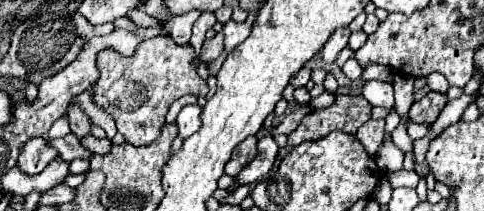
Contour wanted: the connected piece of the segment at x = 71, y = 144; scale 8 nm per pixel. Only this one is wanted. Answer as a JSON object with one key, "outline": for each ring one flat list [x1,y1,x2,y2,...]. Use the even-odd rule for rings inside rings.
{"outline":[[66,134,64,138,54,138,54,140,46,138,46,142,54,146,60,158,64,158,66,162,72,162,74,158,92,158,92,152,88,152,74,134]]}

